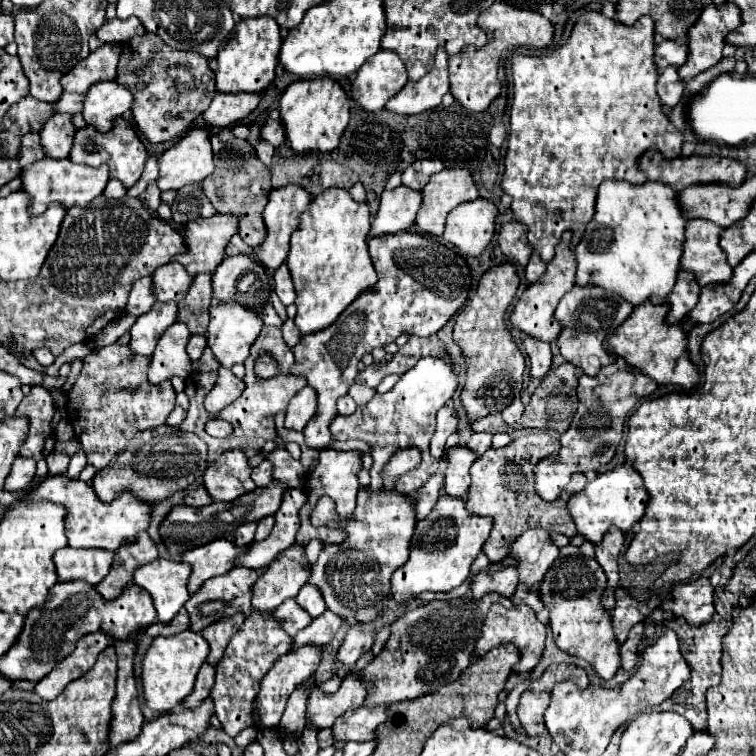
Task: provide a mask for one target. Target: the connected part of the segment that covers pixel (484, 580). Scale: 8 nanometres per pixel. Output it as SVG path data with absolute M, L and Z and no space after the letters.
M505 568L499 572L481 572L475 576L473 588L471 588L471 598L481 600L483 594L489 592L499 592L507 598L513 598L515 588L517 588L517 570L515 568Z

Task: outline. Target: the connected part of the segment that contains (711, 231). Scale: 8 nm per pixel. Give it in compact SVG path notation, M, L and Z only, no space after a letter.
M689 220L687 232L685 232L685 250L681 258L681 266L685 270L691 270L699 282L699 286L707 284L723 284L733 276L733 268L725 260L725 252L717 244L723 228L717 228L717 224L709 224L709 220Z

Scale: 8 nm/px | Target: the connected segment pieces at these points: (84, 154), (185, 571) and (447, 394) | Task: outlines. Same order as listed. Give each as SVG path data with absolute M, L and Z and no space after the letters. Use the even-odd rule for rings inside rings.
M117 122L115 128L111 132L105 132L105 134L97 132L95 128L89 128L89 126L83 130L77 130L69 160L77 162L77 164L85 164L85 166L99 166L105 162L105 164L109 164L111 178L121 180L127 188L131 188L141 178L141 172L143 172L145 160L147 160L147 150L145 150L143 142L139 140L133 124Z
M157 558L135 572L135 584L145 588L155 604L161 622L169 622L189 600L187 580L191 568L181 560Z
M441 358L419 360L419 364L413 366L413 370L405 372L401 380L387 394L375 394L375 398L367 406L357 408L349 416L337 416L330 425L331 436L335 440L359 438L371 444L373 448L371 486L373 488L381 488L381 482L383 482L379 478L381 470L397 450L405 450L405 448L421 450L421 464L419 468L413 470L417 472L417 480L421 484L439 470L439 460L435 460L429 454L429 442L435 432L435 414L455 394L457 386L459 386L457 374L453 372L451 364L447 364ZM373 470L379 470L379 472L373 472Z

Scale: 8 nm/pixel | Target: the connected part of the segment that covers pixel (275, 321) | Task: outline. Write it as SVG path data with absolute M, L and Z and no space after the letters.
M265 304L265 312L261 312L261 314L263 314L265 324L269 324L269 326L277 326L277 328L281 328L281 326L283 326L283 320L281 320L281 318L279 318L279 314L275 312L273 304Z

